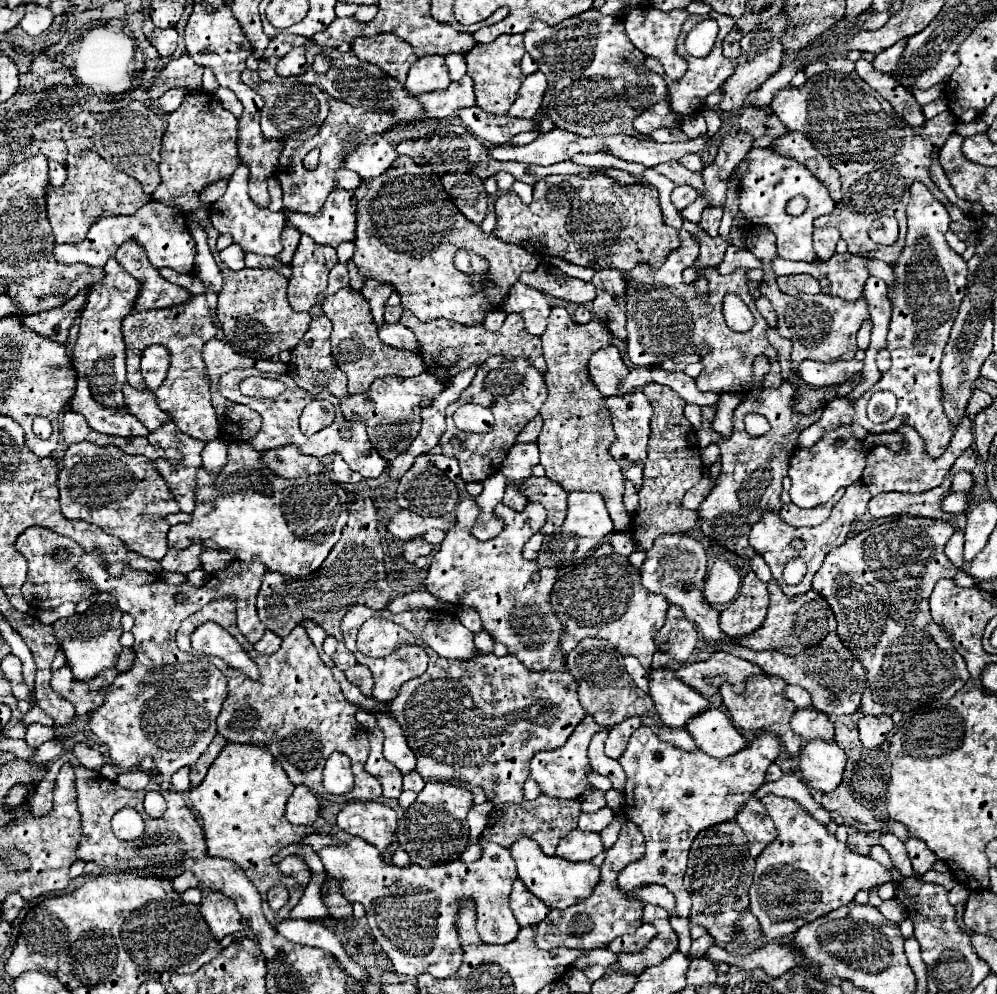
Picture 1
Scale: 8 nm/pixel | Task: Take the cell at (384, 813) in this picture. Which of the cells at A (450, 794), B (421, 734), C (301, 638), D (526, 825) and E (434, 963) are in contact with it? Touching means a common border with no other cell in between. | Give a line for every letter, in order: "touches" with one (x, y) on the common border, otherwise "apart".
A: touches (396, 828)
B: apart
C: touches (360, 801)
D: apart
E: touches (368, 842)

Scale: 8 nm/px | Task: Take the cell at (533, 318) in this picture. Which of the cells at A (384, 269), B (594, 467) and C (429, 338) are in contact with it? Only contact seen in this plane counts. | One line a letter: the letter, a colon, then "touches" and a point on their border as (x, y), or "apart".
A: touches (508, 293)
B: touches (547, 322)
C: touches (524, 323)

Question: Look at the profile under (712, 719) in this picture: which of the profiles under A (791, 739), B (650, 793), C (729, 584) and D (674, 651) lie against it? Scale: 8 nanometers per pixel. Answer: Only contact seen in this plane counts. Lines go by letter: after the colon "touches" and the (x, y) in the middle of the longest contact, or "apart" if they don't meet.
A: touches (731, 720)
B: touches (723, 757)
C: apart
D: apart

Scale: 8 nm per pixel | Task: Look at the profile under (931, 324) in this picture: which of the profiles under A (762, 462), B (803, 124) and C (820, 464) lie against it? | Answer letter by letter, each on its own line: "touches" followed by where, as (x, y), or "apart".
A: touches (807, 427)
B: touches (906, 213)
C: touches (821, 437)

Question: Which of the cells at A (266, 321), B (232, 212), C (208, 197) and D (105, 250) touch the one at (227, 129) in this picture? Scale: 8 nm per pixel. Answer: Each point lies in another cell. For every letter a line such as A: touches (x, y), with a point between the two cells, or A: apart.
A: touches (197, 207)
B: touches (233, 170)
C: touches (204, 188)
D: touches (170, 205)

